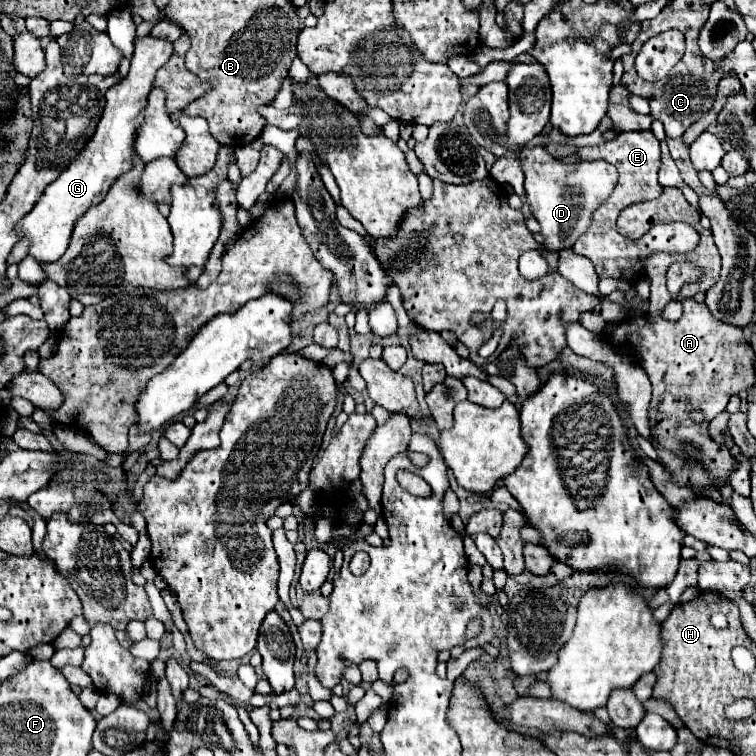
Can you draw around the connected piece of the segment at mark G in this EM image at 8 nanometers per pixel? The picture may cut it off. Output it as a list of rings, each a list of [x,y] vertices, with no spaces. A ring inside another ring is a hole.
[[[150,34],[134,40],[134,56],[132,56],[130,72],[128,72],[128,76],[120,84],[116,84],[114,88],[110,88],[106,92],[106,106],[104,106],[102,118],[100,118],[100,122],[98,122],[90,142],[86,142],[86,150],[82,150],[82,154],[76,154],[70,160],[72,164],[66,166],[66,170],[42,192],[42,198],[38,198],[34,208],[18,222],[18,230],[24,232],[24,238],[28,238],[32,242],[30,256],[34,256],[40,264],[54,262],[54,260],[58,260],[66,252],[74,222],[90,206],[96,206],[98,202],[104,200],[104,196],[108,194],[108,188],[114,184],[114,178],[118,178],[118,174],[126,174],[126,170],[130,170],[130,162],[134,162],[134,140],[136,140],[138,126],[142,124],[142,110],[146,108],[146,98],[148,98],[150,90],[152,90],[152,82],[154,82],[154,76],[156,76],[158,68],[166,64],[166,60],[170,58],[172,50],[174,48],[172,48],[170,40],[156,38],[156,36],[150,36]]]

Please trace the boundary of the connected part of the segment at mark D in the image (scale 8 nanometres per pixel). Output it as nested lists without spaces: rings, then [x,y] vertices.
[[[546,146],[522,148],[518,160],[524,172],[526,202],[542,226],[540,232],[546,238],[546,248],[558,252],[574,246],[580,234],[590,228],[594,210],[612,194],[618,180],[616,168],[602,160],[568,164],[550,156]]]

